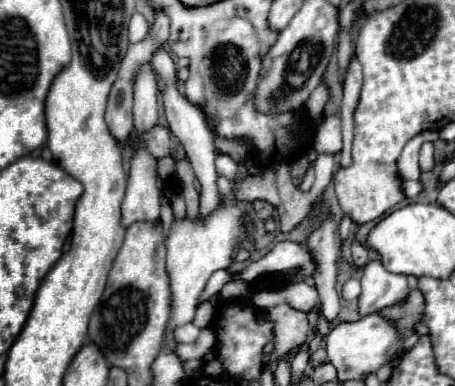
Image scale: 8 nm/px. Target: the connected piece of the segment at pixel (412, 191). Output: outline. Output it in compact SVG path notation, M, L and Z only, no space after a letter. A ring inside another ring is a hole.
M419 179L417 181L401 181L401 191L405 193L405 197L413 199L423 191L423 183Z

